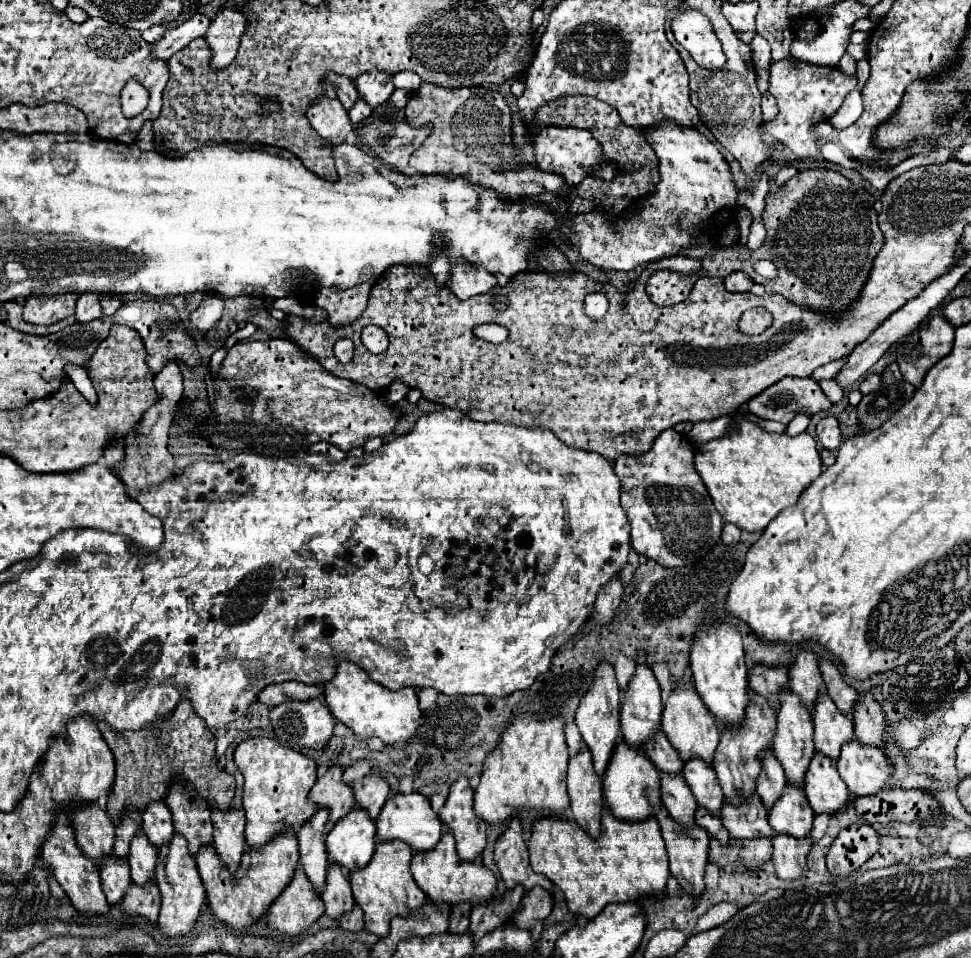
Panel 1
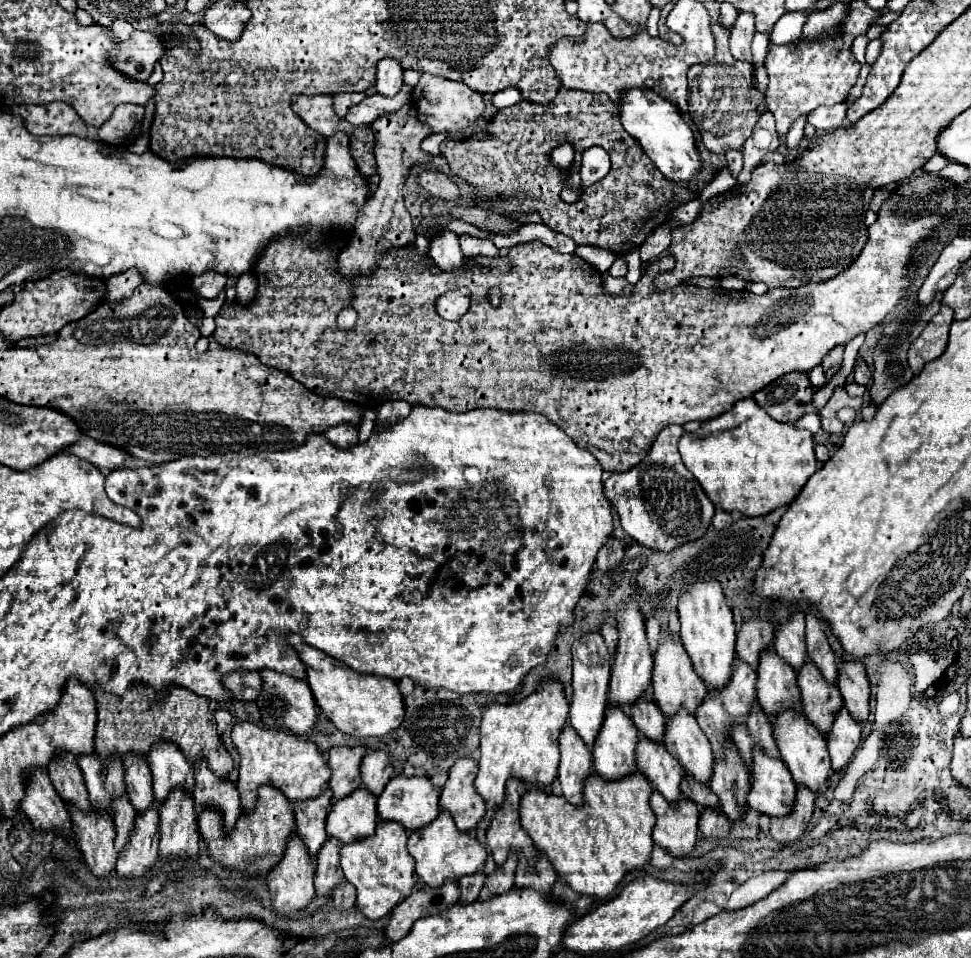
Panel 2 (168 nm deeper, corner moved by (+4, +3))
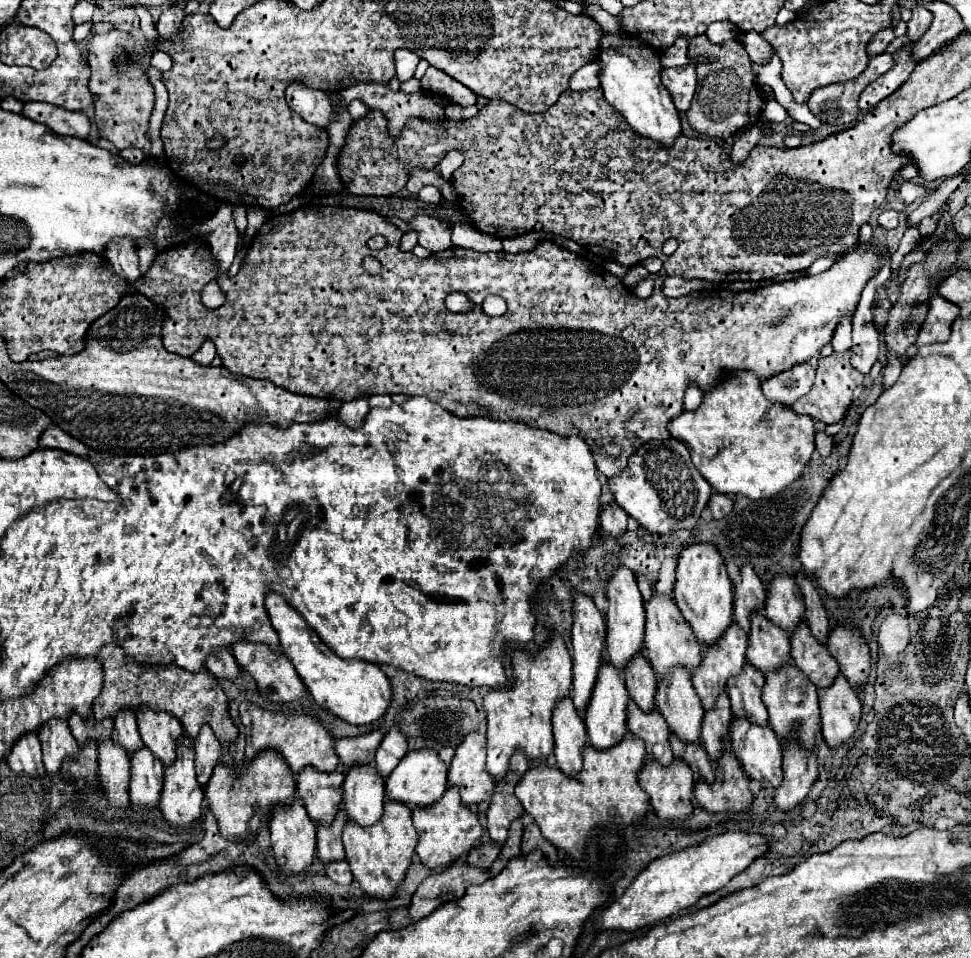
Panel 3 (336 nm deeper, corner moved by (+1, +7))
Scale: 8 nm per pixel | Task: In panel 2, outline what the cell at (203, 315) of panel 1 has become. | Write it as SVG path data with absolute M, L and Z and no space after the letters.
M206 270L204 274L196 276L190 286L194 292L198 292L202 298L214 298L218 296L218 292L224 290L228 280L228 274L222 274L218 270Z

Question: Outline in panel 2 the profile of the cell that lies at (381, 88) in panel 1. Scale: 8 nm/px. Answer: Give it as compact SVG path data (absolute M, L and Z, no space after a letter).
M384 58L378 62L378 80L376 80L376 90L382 96L396 96L404 84L404 68L400 66L398 60Z

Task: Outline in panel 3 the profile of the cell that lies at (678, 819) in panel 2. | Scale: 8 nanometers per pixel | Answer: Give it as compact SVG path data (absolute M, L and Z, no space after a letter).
M647 760L639 778L661 820L689 820L693 816L695 776L685 762L675 760L671 766L661 766Z

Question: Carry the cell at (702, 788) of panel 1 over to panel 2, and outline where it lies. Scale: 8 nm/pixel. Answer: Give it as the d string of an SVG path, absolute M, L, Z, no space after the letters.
M680 708L670 720L666 720L662 742L690 776L704 784L710 782L714 754L706 734L700 730L696 718L686 708Z

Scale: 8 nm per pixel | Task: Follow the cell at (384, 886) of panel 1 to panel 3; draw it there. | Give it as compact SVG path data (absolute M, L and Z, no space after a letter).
M387 800L384 804L383 816L373 826L357 826L347 822L343 828L343 846L347 854L347 862L351 866L353 878L359 882L361 890L377 900L391 900L395 890L405 880L405 874L411 866L415 846L417 846L417 832L411 824L411 810L406 804Z

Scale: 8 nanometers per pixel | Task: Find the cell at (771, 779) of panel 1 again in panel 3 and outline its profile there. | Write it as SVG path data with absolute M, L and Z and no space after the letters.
M749 664L743 670L743 674L729 680L727 694L729 694L731 710L735 718L743 718L743 720L751 720L755 724L767 726L769 712L765 708L765 702L761 700L763 684L765 684L765 676Z

